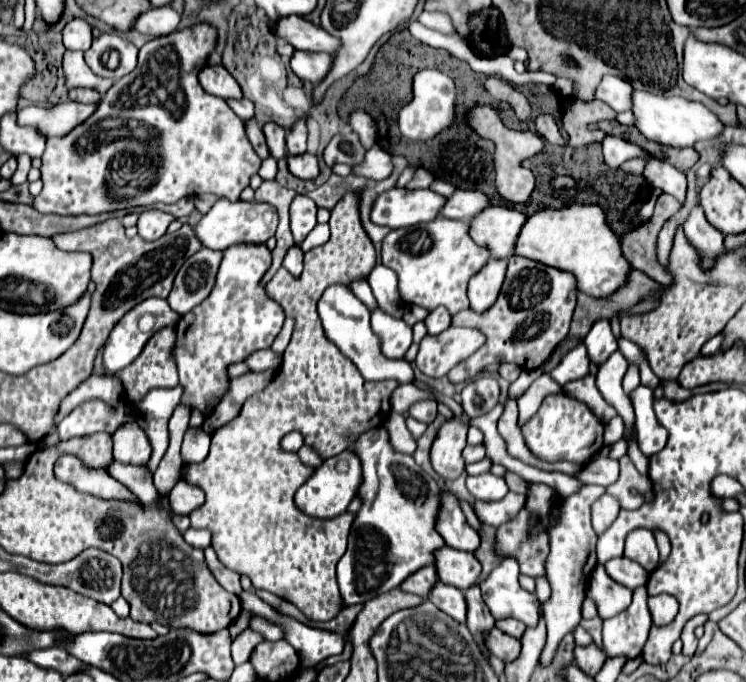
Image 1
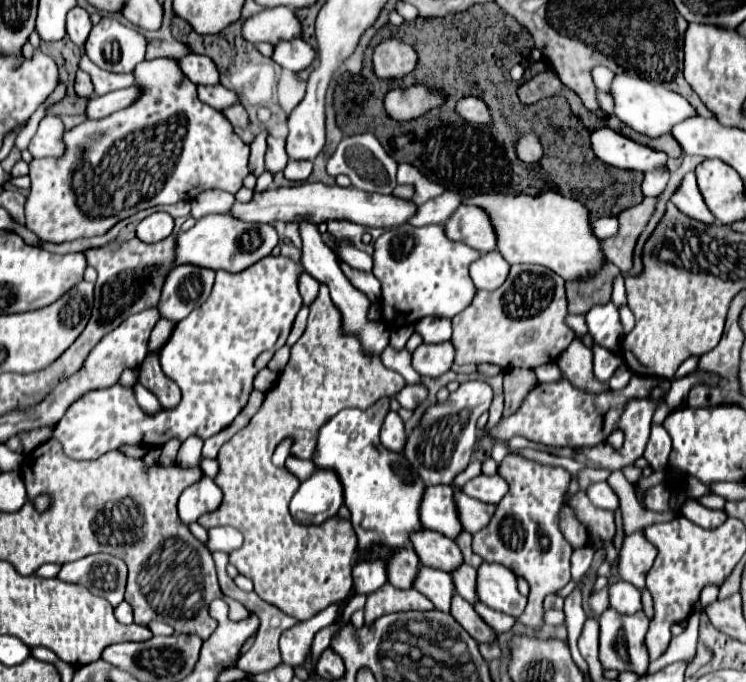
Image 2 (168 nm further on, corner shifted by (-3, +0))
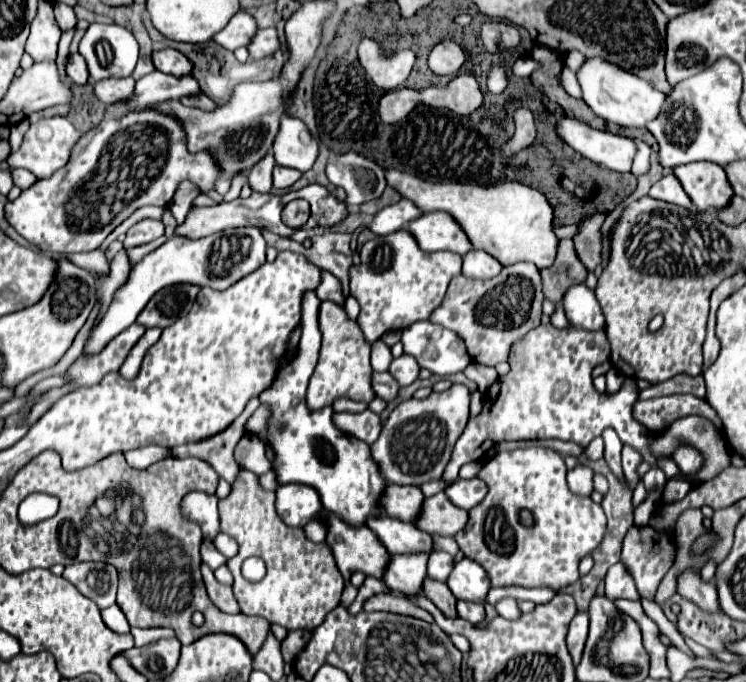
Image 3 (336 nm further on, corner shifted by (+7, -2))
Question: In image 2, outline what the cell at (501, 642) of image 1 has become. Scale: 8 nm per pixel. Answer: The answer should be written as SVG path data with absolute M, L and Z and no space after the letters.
M455 595L453 605L451 605L451 615L461 623L461 627L477 643L497 643L497 633L475 613L473 605L469 605L463 597Z

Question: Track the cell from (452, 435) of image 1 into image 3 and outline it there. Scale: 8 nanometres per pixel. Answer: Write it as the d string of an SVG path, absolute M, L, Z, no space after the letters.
M451 385L443 393L431 393L425 399L401 401L383 423L379 439L371 445L373 461L381 467L387 483L421 485L425 481L441 479L449 463L453 445L469 419L469 389L465 385Z

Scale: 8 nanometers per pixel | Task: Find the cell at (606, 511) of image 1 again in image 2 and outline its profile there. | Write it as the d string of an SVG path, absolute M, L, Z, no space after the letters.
M605 481L591 485L587 491L587 497L597 509L611 511L611 513L617 513L617 509L619 509L619 499L615 497L613 489Z

